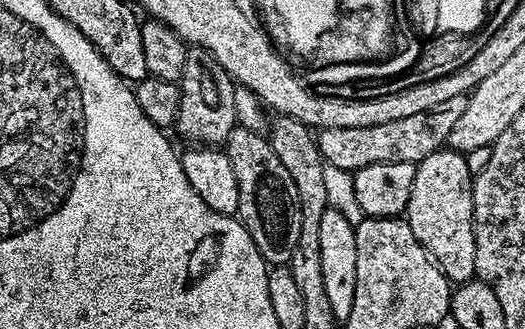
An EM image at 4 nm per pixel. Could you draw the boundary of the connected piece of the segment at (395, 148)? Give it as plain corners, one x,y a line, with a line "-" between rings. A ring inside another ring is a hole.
453,95
445,103
435,109
417,111
417,115
405,115
405,119
389,119
389,123
377,123
373,127
329,127
320,129
317,133
319,153
324,162
333,167
341,167
341,171
349,171
352,175
361,167
369,167
369,163
416,163
424,161
431,153
447,145
449,131
453,131
457,119
461,119
467,106
467,97

